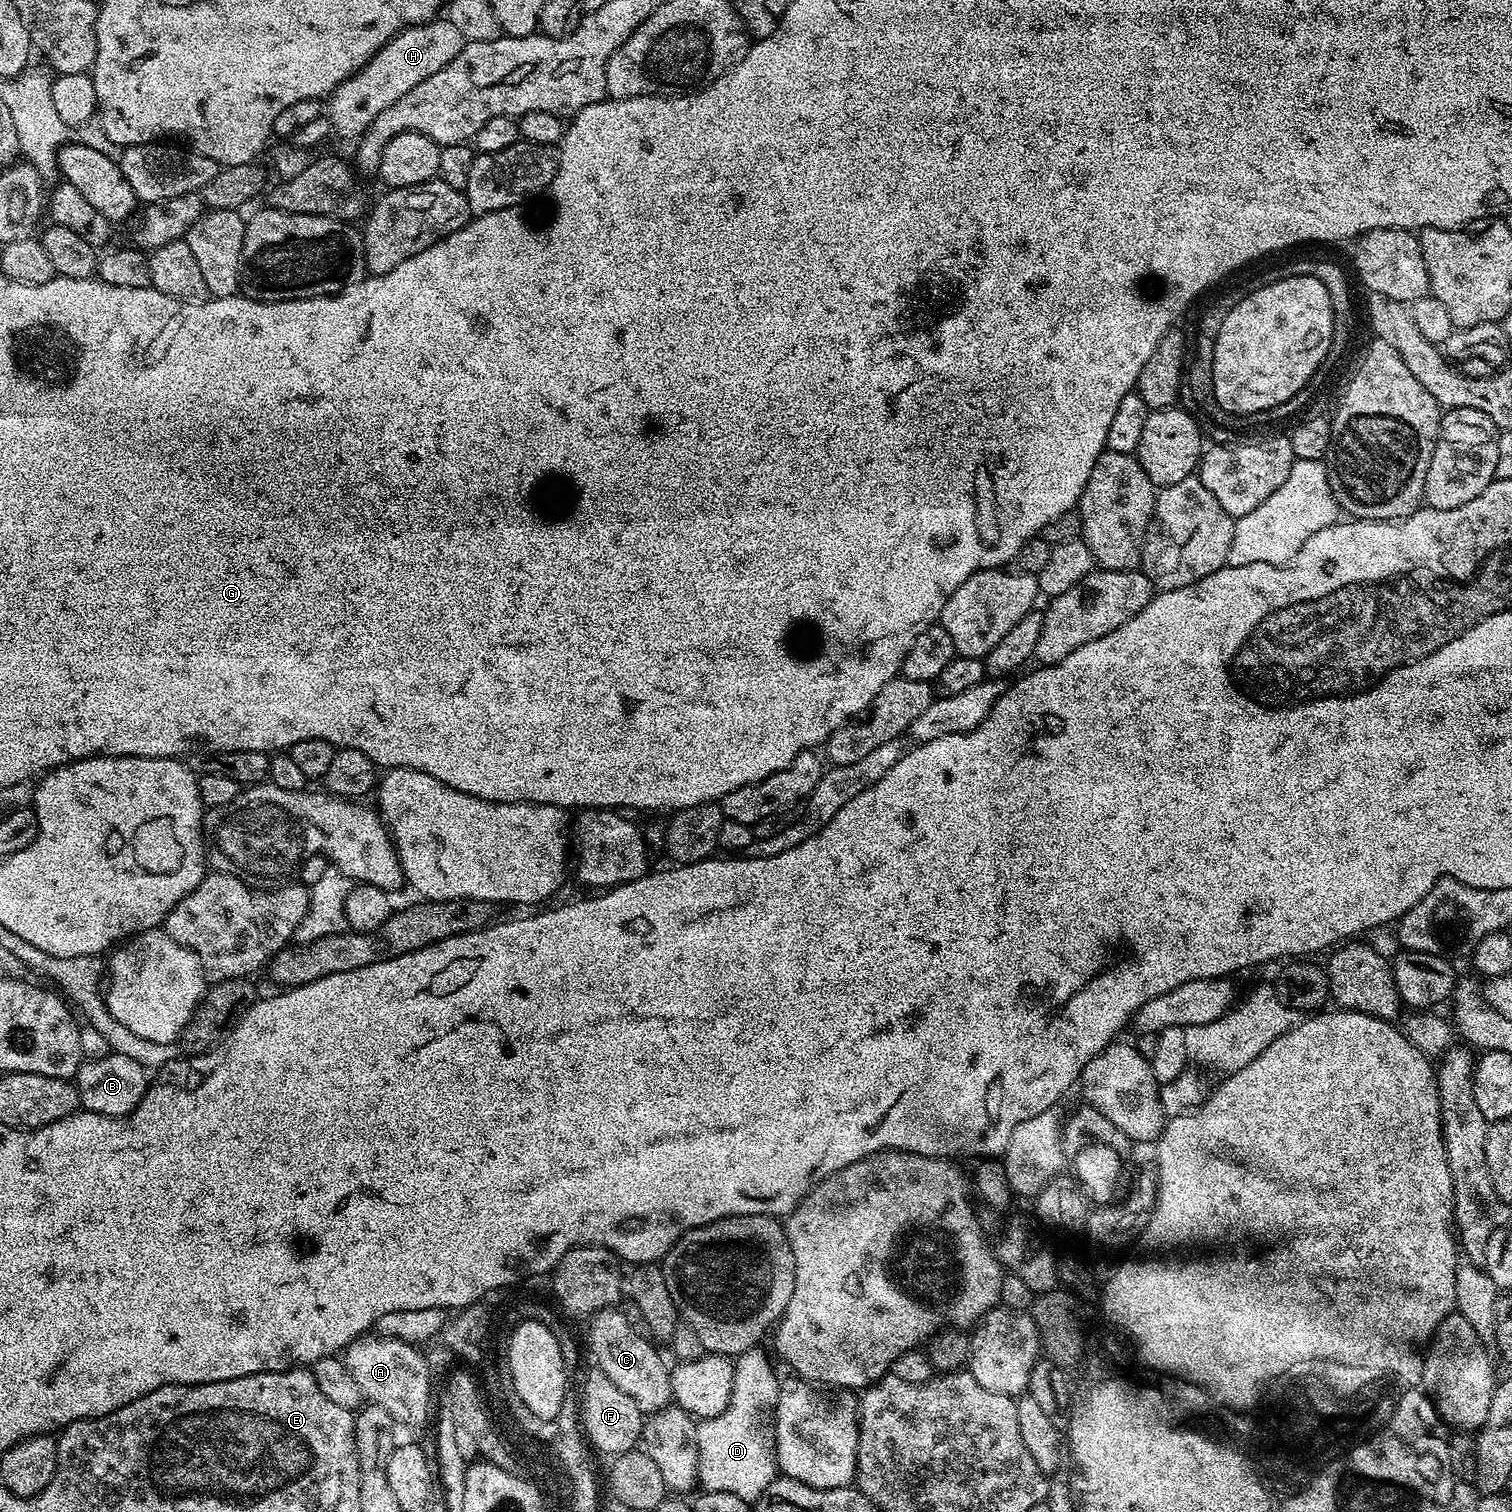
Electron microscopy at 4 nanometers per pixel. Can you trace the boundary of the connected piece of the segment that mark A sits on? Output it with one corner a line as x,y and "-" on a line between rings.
371,1336
353,1340
342,1356
354,1382
358,1382
358,1390
362,1390
365,1401
382,1406
382,1410
386,1410
386,1414
390,1414
397,1425
426,1423
432,1412
432,1376
428,1373
428,1364
424,1361
423,1354
420,1353
423,1351
404,1340

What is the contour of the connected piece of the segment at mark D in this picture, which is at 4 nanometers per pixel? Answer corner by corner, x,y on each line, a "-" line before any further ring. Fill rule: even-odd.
761,1350
743,1352
735,1357
732,1369
732,1392
717,1416
697,1423
697,1476
705,1492
738,1494
738,1498
754,1502
764,1488
777,1479
778,1469
770,1440
760,1429
764,1411
771,1409
780,1397
781,1377
776,1376
768,1356

